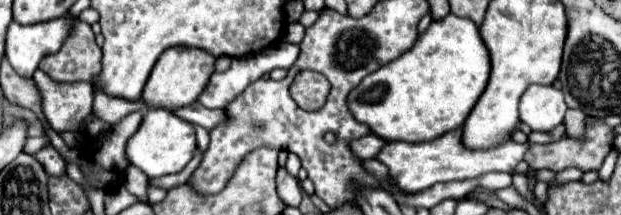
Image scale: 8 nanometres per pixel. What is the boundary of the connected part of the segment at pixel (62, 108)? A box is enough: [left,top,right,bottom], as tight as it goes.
[33,69,92,133]

